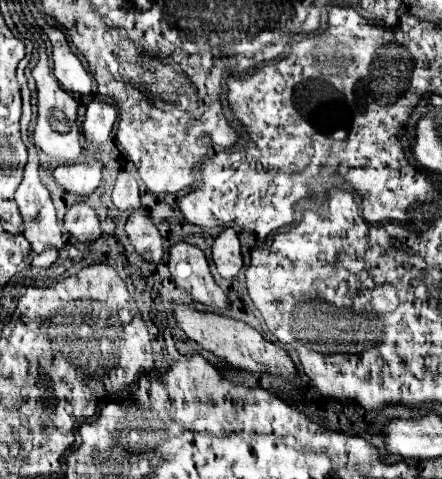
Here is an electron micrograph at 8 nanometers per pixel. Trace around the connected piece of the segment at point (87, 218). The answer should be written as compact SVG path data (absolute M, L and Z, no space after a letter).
M83 200L75 202L65 218L63 218L63 230L67 234L71 234L73 238L77 238L79 242L89 242L89 240L97 240L101 236L101 228L99 228L99 218L95 214L95 210L85 204Z

